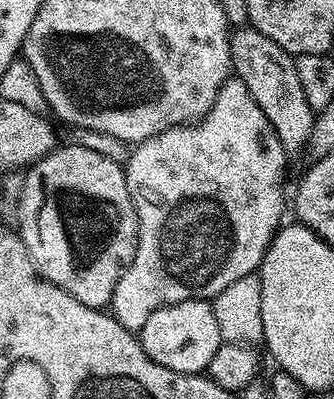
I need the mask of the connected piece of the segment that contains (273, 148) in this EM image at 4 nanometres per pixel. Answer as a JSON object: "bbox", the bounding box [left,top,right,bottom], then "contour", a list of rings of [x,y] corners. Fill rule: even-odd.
{"bbox":[109,78,289,330],"contour":[[[229,78],[223,83],[213,106],[204,114],[203,119],[190,124],[181,124],[178,128],[170,128],[161,134],[150,136],[147,140],[134,145],[132,152],[135,153],[128,160],[125,160],[125,171],[129,194],[133,198],[133,206],[137,210],[137,218],[139,219],[139,237],[131,265],[121,274],[121,278],[113,290],[109,311],[117,322],[121,322],[121,326],[138,330],[145,326],[145,321],[149,318],[149,314],[153,314],[153,310],[161,310],[161,306],[173,306],[177,302],[185,302],[186,300],[210,301],[217,294],[221,294],[221,290],[225,290],[225,286],[237,282],[237,278],[245,278],[258,269],[263,255],[267,252],[268,246],[271,245],[271,239],[279,231],[281,221],[284,219],[284,217],[282,218],[283,171],[287,168],[289,153],[283,148],[282,142],[278,140],[278,136],[264,111],[257,106],[253,96],[245,88],[245,83],[236,78]]]}

